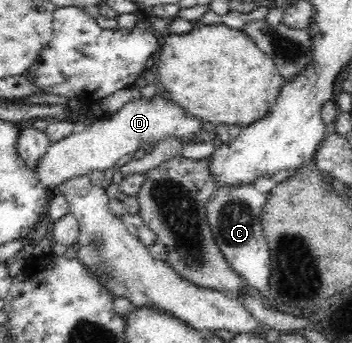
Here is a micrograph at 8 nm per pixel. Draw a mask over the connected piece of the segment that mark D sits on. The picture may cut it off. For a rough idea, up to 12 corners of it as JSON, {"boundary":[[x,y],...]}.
{"boundary":[[163,91],[129,101],[51,142],[34,172],[45,190],[103,171],[159,139],[202,131],[211,125]]}

